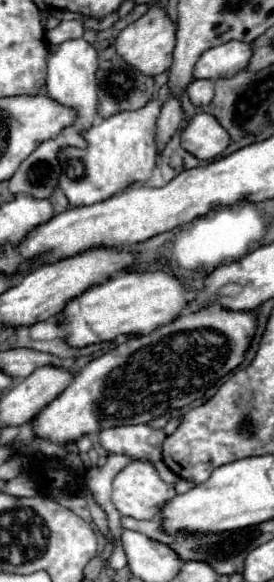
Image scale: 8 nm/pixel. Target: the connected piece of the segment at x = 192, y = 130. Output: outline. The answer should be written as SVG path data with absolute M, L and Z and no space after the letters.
M198 113L184 127L182 147L202 161L212 161L226 151L230 135L226 129L208 113Z

